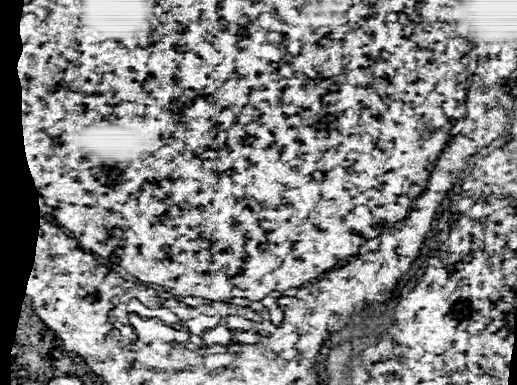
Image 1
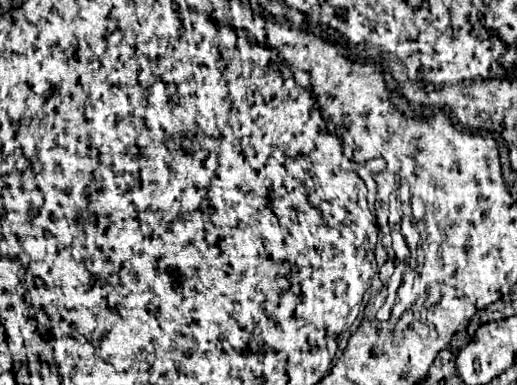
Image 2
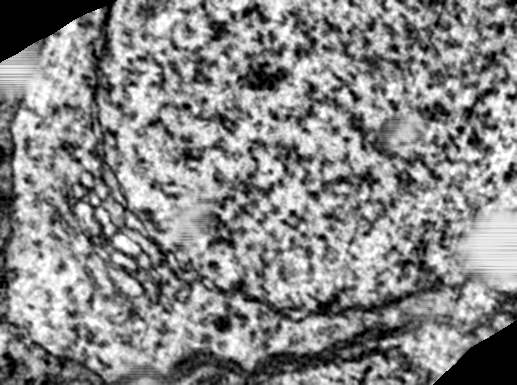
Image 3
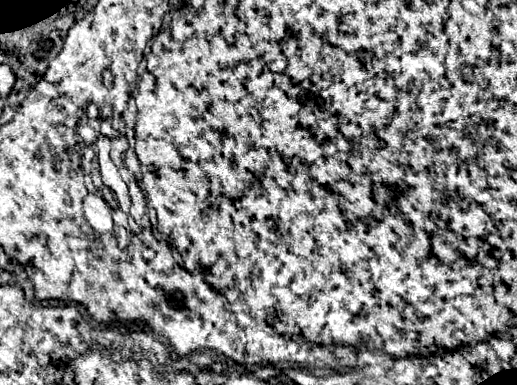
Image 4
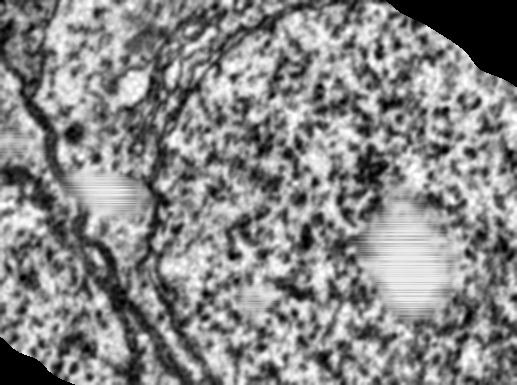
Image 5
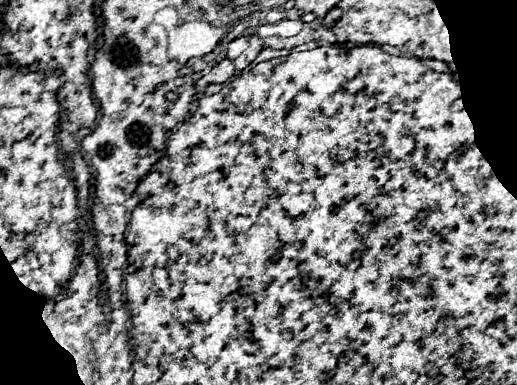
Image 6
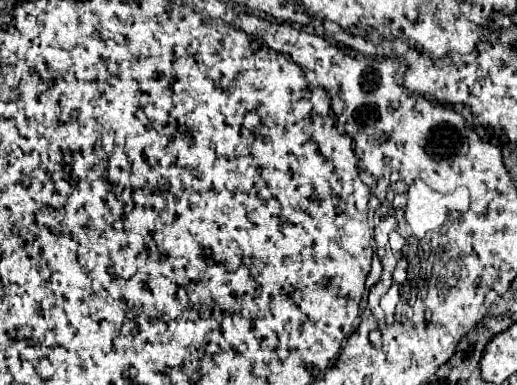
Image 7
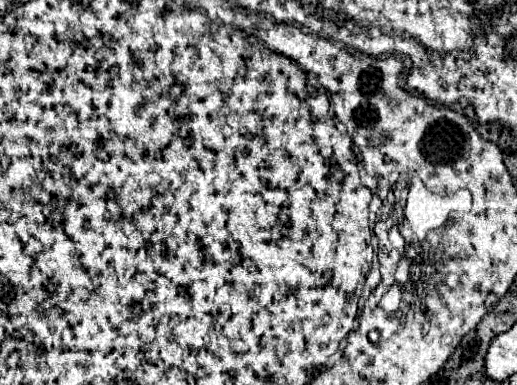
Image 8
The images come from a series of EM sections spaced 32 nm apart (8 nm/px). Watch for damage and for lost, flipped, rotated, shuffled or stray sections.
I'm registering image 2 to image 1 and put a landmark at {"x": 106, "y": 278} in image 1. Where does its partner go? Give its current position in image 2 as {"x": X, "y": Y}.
{"x": 356, "y": 341}

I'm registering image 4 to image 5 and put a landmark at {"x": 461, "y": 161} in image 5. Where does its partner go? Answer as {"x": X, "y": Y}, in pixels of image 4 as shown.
{"x": 372, "y": 30}

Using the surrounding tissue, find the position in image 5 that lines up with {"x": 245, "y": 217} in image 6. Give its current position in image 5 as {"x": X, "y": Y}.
{"x": 259, "y": 221}

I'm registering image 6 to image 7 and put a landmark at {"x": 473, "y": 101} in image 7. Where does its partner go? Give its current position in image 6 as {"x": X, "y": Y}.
{"x": 75, "y": 49}

